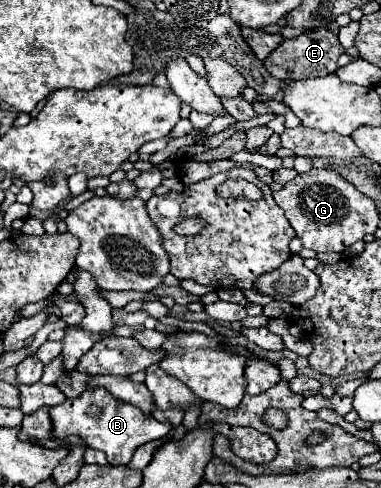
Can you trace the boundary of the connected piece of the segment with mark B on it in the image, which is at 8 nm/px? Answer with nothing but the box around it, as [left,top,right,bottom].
[50,389,172,465]

